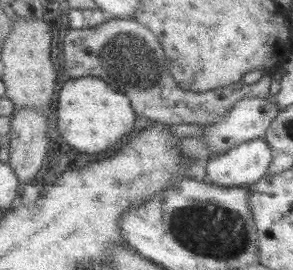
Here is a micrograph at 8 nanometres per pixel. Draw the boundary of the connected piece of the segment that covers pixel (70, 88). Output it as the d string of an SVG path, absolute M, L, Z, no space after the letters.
M95 75L66 81L59 93L58 115L59 131L64 141L82 153L116 151L116 145L126 141L134 131L138 119L132 98Z

